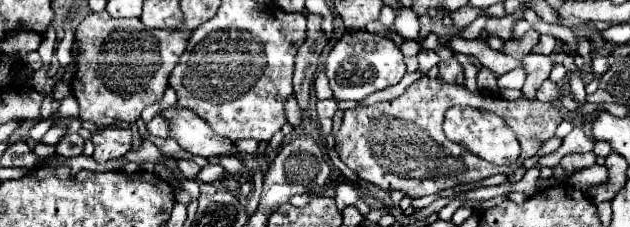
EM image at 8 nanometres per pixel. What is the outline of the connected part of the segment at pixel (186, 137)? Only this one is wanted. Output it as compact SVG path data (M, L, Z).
M170 108L162 112L162 116L172 122L170 136L190 154L196 156L236 156L238 150L234 140L226 136L218 136L200 116L188 112L184 108Z

